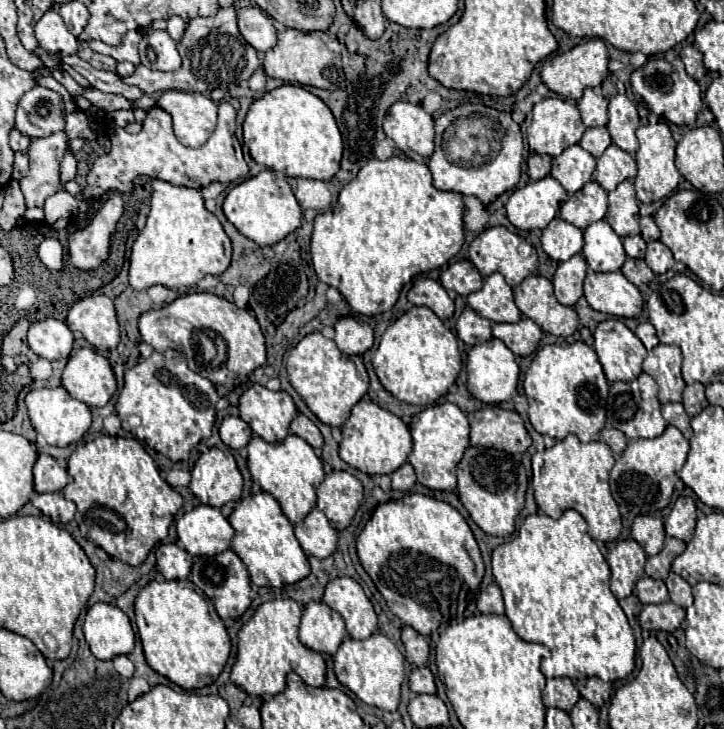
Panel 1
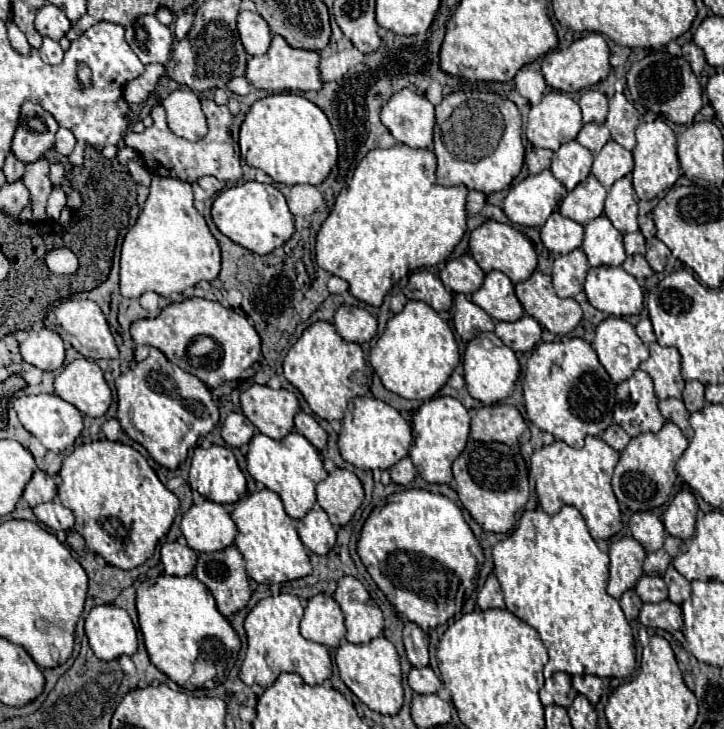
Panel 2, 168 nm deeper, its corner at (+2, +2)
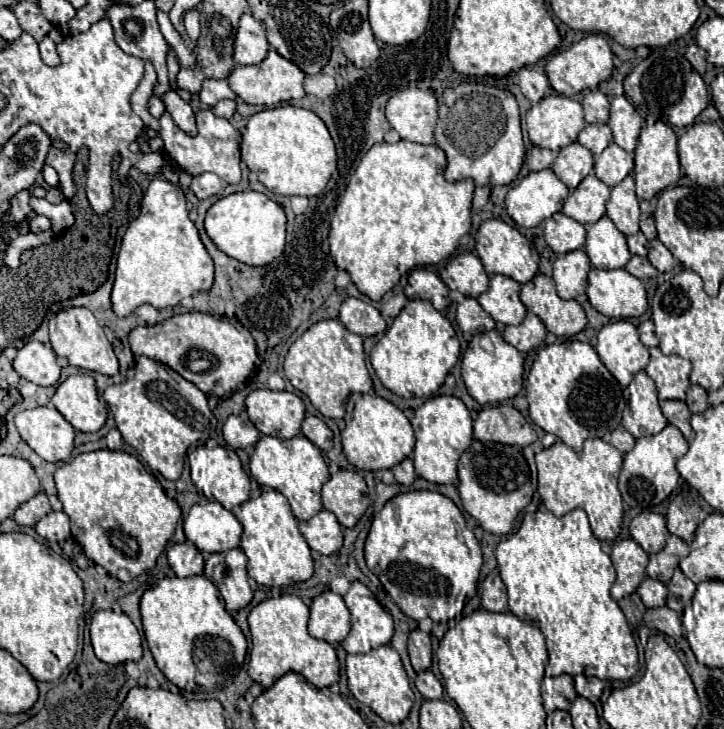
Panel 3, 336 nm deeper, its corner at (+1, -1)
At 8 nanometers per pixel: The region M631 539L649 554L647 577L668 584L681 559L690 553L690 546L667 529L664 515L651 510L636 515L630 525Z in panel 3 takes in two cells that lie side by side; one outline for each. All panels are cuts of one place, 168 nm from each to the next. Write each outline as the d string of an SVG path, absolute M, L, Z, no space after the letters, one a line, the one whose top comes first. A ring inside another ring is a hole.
M651 510L636 515L629 526L631 539L640 544L649 555L664 548L666 540L671 535L665 516Z
M670 535L665 547L658 553L649 555L647 577L668 584L675 569L679 568L681 559L690 553L690 546L676 535Z

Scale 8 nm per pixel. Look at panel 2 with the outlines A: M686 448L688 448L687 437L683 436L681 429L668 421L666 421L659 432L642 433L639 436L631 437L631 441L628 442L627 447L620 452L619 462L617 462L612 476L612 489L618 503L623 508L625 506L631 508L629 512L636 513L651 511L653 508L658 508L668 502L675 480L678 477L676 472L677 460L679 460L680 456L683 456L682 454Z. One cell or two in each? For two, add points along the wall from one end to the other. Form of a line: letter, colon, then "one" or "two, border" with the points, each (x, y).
A: one

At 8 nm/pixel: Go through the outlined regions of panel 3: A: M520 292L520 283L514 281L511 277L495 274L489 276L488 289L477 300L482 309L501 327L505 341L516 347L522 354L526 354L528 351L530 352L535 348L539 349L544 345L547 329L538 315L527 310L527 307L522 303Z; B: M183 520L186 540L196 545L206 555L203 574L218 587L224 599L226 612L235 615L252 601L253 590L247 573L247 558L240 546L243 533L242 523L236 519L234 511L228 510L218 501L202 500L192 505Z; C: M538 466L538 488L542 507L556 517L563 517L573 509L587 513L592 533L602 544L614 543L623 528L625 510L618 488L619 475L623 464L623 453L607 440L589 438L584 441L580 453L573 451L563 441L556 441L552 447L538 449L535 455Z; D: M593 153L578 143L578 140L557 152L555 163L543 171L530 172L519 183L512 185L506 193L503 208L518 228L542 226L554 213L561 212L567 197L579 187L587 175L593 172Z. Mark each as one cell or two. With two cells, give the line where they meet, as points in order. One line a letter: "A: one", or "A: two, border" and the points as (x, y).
A: two, border (528, 311), (522, 322), (506, 324), (501, 327)
B: two, border (238, 547), (222, 551), (206, 555)
C: one
D: two, border (551, 168), (561, 180), (571, 191)

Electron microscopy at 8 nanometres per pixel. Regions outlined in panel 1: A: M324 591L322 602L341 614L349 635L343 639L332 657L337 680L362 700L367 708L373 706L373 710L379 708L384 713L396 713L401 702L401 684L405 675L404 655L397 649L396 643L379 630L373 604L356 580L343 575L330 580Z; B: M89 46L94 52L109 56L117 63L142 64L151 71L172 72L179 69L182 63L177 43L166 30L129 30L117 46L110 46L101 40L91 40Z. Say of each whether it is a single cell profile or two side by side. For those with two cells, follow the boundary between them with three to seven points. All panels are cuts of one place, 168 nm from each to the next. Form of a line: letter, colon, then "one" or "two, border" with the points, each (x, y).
A: two, border (378, 630), (375, 630), (363, 639), (355, 639), (349, 636)
B: two, border (143, 32), (137, 45), (140, 63)

